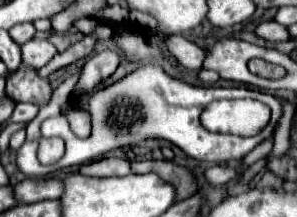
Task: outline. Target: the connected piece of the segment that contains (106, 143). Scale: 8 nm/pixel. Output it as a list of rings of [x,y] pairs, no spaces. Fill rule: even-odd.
[[[143,63],[135,71],[127,73],[123,79],[111,83],[109,87],[103,87],[99,91],[89,91],[89,93],[73,93],[69,99],[73,107],[79,107],[81,111],[87,111],[91,115],[91,135],[87,139],[79,139],[71,127],[65,115],[49,117],[41,123],[41,137],[63,137],[65,139],[65,155],[53,163],[53,165],[41,165],[37,159],[37,147],[39,141],[25,141],[21,149],[17,151],[17,167],[21,173],[27,177],[45,177],[53,171],[65,169],[65,167],[75,167],[75,165],[87,165],[97,159],[103,159],[105,153],[119,149],[119,147],[135,147],[147,139],[159,139],[159,141],[169,141],[171,145],[183,149],[189,157],[199,159],[199,161],[209,161],[209,163],[225,163],[231,159],[243,159],[249,151],[253,151],[263,139],[267,139],[273,129],[277,127],[277,121],[281,117],[281,99],[269,95],[269,93],[259,93],[247,87],[195,87],[189,85],[181,79],[175,79],[167,75],[157,63]],[[217,99],[257,99],[265,105],[271,107],[271,121],[269,125],[253,137],[239,137],[239,135],[217,135],[209,133],[205,127],[199,123],[199,115],[205,105]]]

